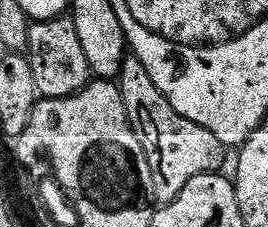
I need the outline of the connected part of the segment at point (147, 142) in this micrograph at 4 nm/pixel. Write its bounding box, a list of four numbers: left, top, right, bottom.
[118,54,226,205]

